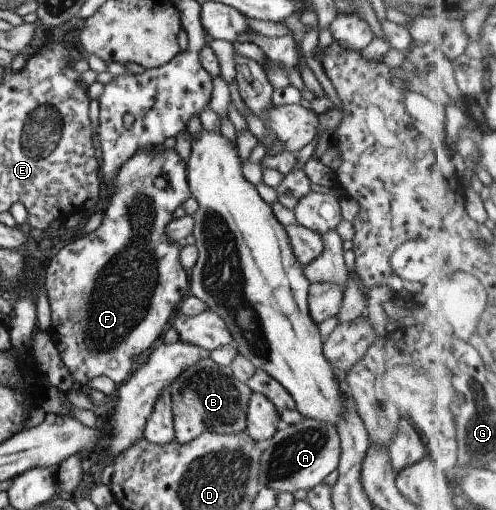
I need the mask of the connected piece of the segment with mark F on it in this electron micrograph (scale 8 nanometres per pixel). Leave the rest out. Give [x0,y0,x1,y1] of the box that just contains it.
[44,143,192,386]

